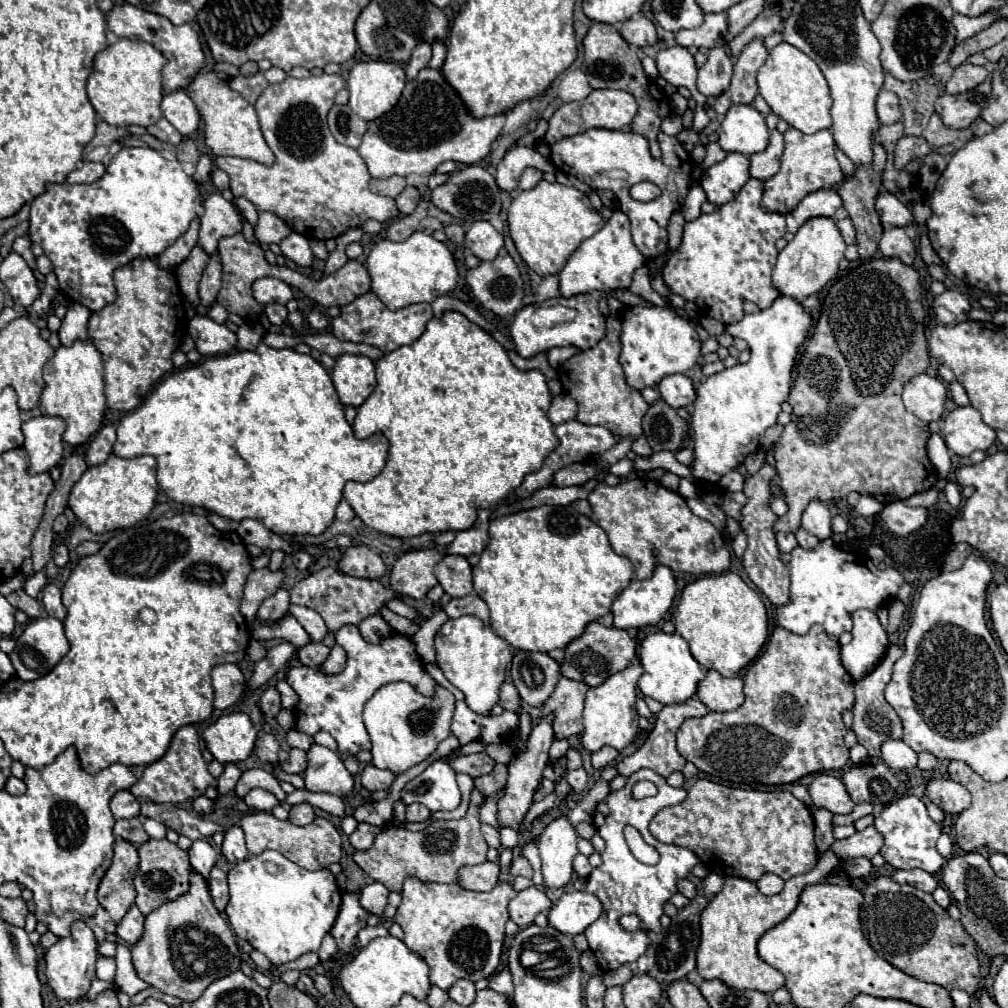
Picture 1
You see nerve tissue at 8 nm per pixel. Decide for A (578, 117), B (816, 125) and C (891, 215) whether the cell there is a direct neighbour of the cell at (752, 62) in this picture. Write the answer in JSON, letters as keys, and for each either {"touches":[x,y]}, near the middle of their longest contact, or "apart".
{"A":"apart","B":{"touches":[765,60]},"C":"apart"}

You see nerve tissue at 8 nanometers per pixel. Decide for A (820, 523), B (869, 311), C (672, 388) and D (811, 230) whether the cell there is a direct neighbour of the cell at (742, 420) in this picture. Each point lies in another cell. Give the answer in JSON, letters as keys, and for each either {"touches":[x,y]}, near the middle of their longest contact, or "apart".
{"A":"apart","B":{"touches":[798,358]},"C":{"touches":[696,394]},"D":{"touches":[791,297]}}

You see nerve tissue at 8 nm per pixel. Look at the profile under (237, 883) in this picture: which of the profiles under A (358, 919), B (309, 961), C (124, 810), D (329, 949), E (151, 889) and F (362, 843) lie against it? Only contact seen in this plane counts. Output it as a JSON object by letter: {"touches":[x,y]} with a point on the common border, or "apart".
{"A":{"touches":[338,912]},"B":{"touches":[296,959]},"C":"apart","D":{"touches":[322,940]},"E":"apart","F":"apart"}

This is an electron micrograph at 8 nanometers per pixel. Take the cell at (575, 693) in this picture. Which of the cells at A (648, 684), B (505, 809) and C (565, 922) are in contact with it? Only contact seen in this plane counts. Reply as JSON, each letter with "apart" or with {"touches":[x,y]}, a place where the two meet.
{"A":"apart","B":{"touches":[552,723]},"C":"apart"}

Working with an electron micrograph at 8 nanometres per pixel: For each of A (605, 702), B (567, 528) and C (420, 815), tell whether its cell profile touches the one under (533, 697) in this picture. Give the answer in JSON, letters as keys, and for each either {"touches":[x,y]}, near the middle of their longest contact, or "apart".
{"A":"apart","B":{"touches":[531,651]},"C":"apart"}

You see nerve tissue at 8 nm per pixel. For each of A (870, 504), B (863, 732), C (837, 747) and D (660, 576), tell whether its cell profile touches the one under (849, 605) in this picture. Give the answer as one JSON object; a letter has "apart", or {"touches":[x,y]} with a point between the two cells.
{"A":"apart","B":"apart","C":{"touches":[808,631]},"D":"apart"}

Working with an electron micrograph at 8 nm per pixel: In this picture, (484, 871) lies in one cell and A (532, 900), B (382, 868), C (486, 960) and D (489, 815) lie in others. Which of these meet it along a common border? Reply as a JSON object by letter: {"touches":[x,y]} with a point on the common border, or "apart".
{"A":"apart","B":{"touches":[468,865]},"C":{"touches":[478,890]},"D":"apart"}

